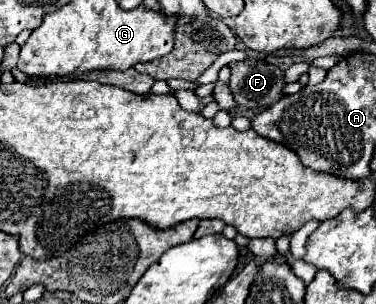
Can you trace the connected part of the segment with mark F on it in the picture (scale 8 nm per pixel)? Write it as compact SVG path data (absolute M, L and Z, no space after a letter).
M247 58L245 62L231 62L229 88L239 106L249 110L265 110L283 98L287 86L283 70L265 60Z

